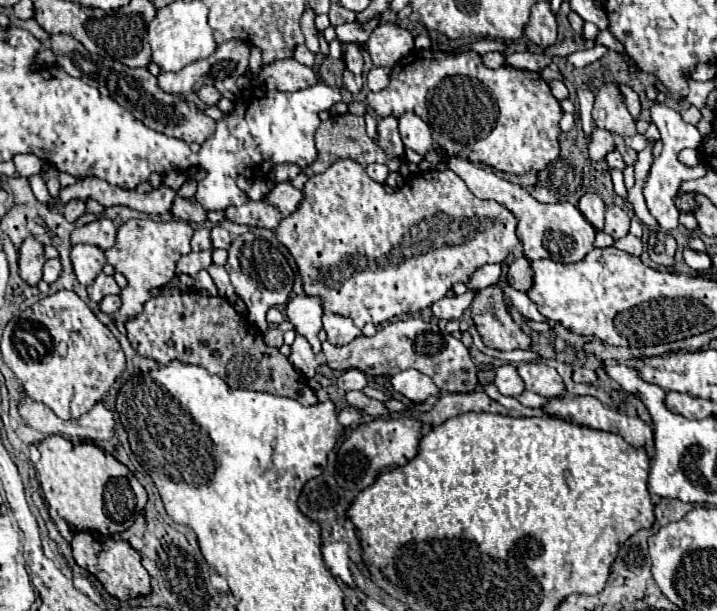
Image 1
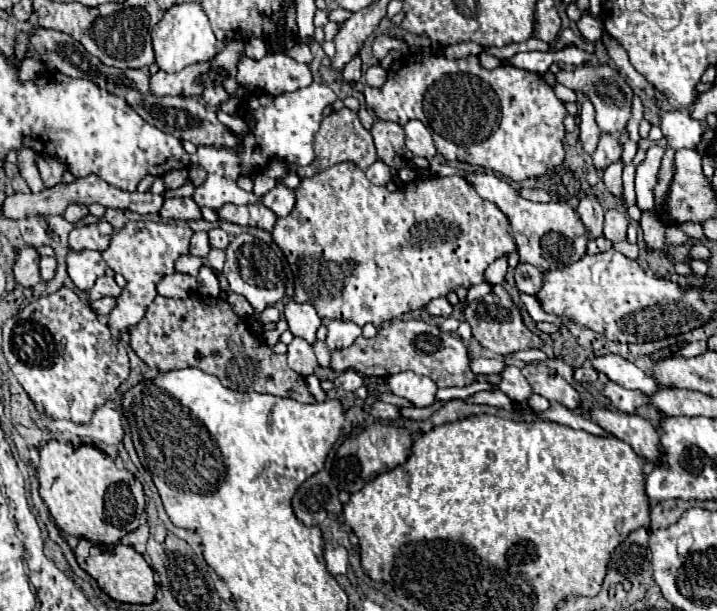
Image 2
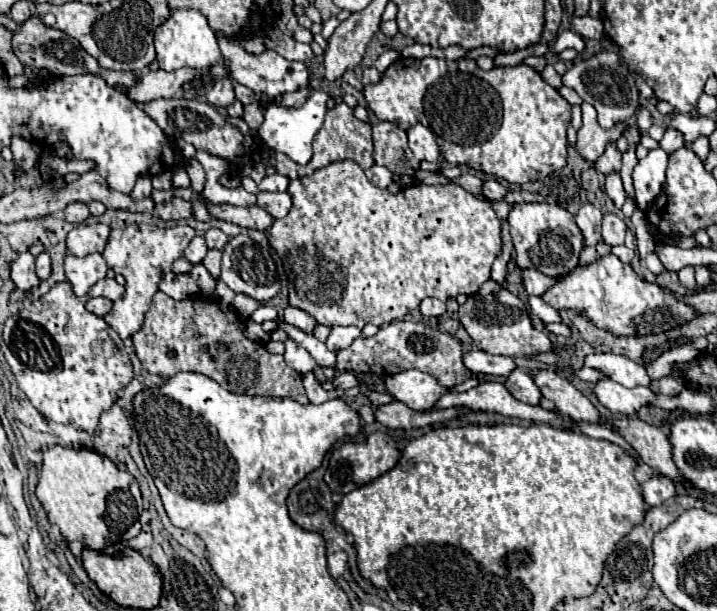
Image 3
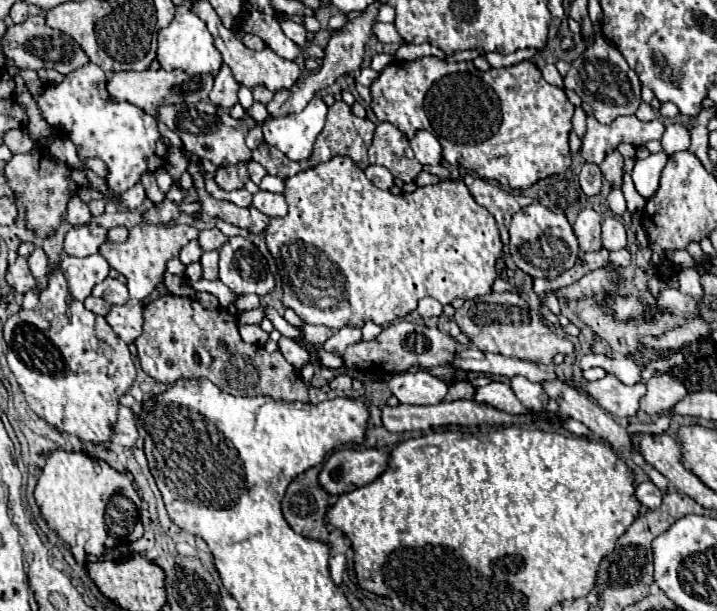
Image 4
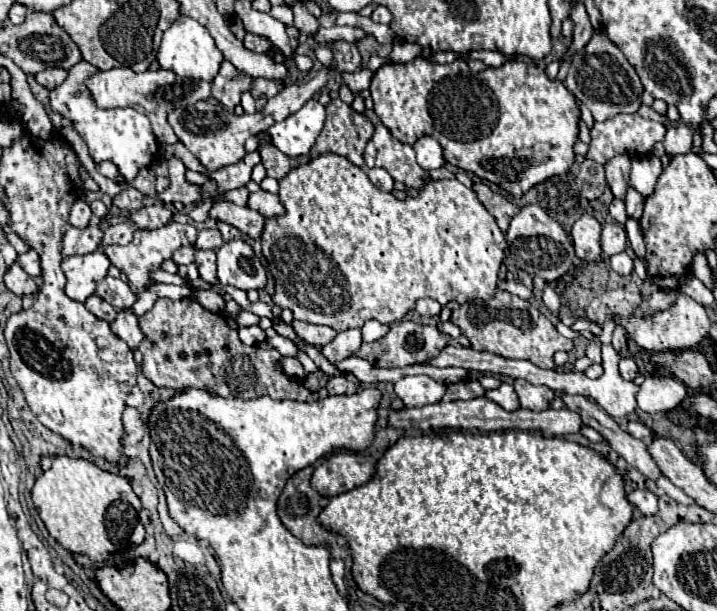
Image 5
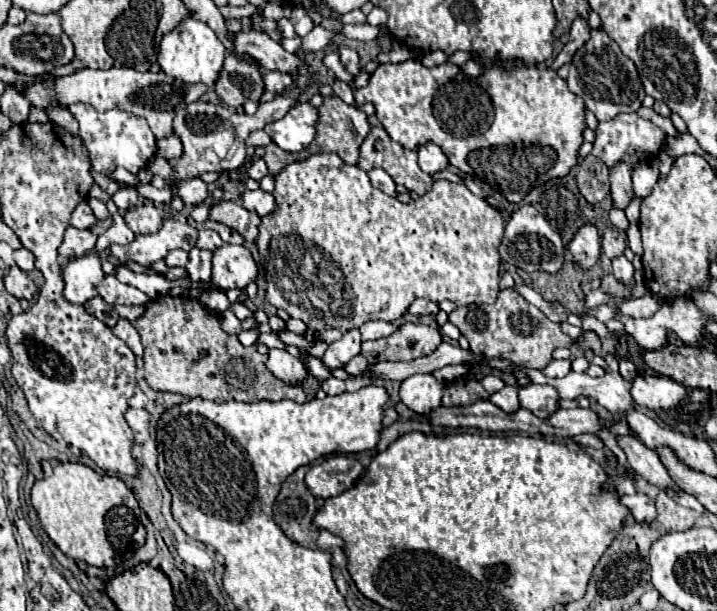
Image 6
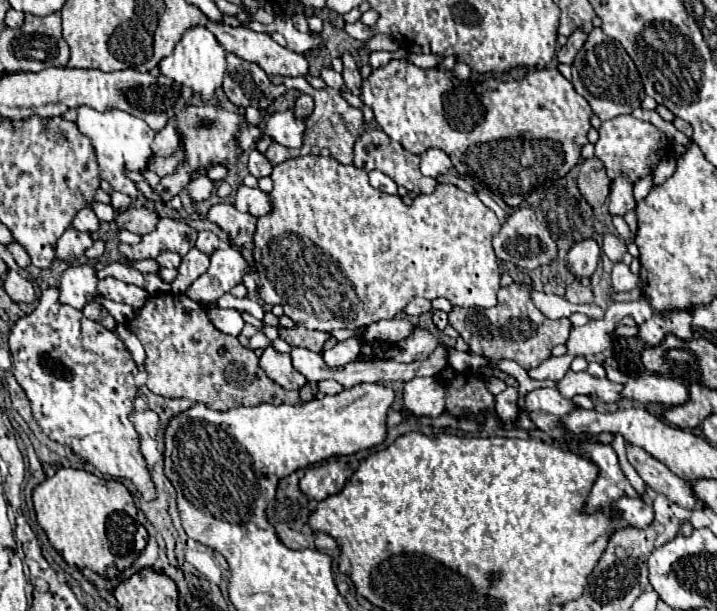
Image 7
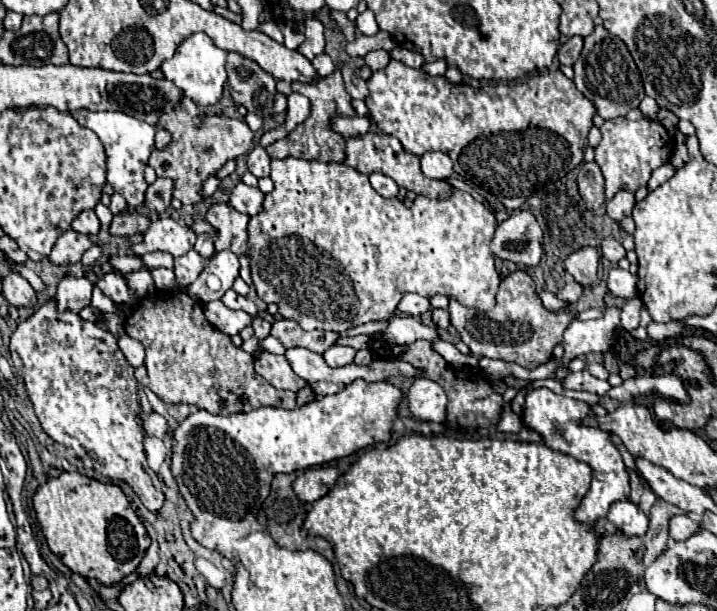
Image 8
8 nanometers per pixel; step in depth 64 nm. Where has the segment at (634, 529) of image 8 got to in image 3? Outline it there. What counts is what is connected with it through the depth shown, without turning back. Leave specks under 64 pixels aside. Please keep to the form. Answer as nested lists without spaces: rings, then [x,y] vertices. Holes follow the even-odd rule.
[[[656,474],[648,482],[642,484],[642,496],[644,496],[646,504],[660,506],[664,500],[678,496],[678,482],[674,482],[672,478],[668,478],[664,474]]]

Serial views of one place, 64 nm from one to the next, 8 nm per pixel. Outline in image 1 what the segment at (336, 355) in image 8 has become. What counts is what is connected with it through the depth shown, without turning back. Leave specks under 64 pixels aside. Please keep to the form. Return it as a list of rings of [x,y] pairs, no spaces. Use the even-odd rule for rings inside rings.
[[[324,312],[322,328],[328,334],[328,342],[334,346],[344,346],[362,334],[362,330],[356,328],[352,320],[338,316],[338,314],[332,314],[332,312]]]

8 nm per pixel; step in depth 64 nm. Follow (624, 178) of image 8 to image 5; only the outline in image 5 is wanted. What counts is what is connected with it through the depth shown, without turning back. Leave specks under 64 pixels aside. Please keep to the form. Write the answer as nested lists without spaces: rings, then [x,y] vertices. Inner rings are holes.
[[[620,114],[614,116],[612,120],[606,122],[594,122],[594,126],[590,128],[590,144],[588,144],[588,154],[586,158],[596,160],[600,164],[606,164],[612,156],[616,154],[624,154],[630,152],[634,156],[638,154],[650,154],[650,148],[654,142],[660,142],[666,134],[664,124],[654,122],[654,120],[644,120],[638,114]]]

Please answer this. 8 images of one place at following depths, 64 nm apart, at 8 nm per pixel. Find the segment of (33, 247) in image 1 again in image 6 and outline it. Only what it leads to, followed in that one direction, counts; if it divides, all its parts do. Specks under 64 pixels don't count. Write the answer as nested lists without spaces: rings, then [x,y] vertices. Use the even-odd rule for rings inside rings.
[[[12,266],[10,272],[4,276],[4,284],[6,284],[6,290],[16,296],[16,298],[26,298],[26,300],[32,300],[34,298],[34,292],[36,292],[36,284],[30,280],[30,276],[20,270],[18,266]]]

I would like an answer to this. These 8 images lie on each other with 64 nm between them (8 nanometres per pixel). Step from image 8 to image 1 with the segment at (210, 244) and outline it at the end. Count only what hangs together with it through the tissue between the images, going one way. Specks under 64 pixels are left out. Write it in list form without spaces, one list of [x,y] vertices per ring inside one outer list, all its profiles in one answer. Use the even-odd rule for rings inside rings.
[[[214,226],[212,228],[212,246],[214,248],[230,248],[230,244],[232,244],[230,232],[220,228],[220,226]]]

